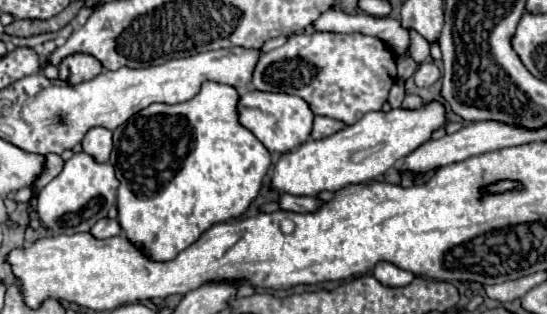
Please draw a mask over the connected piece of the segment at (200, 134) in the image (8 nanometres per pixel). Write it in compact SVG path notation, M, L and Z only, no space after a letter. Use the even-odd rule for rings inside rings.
M207 80L195 98L173 106L151 104L113 132L113 152L109 162L121 182L117 190L117 220L125 238L149 260L173 260L211 226L243 216L259 194L263 176L271 166L271 156L255 134L237 122L237 100L239 94L233 86Z

